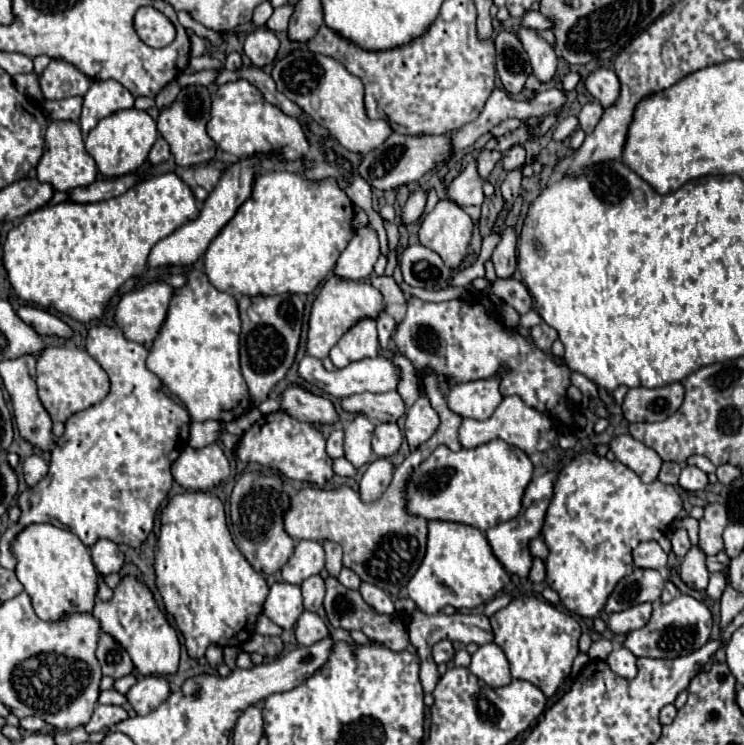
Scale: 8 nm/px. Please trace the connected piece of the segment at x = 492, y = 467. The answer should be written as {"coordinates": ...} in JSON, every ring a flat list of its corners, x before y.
{"coordinates":[[493,439,475,449,461,449,457,453,441,445,417,465,407,479,405,511,411,517,423,517,427,521,455,521,487,531,517,517,521,497,531,477,533,465,529,457,501,439]]}

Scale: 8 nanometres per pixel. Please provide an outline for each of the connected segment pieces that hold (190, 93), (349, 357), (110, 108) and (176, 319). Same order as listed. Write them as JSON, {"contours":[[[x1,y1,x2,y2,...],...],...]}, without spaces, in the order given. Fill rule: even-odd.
{"contours":[[[185,87,185,89,181,89,177,101,169,109,163,109,161,115,157,117,157,129,163,135,163,139,169,143,171,153,175,157,175,163,181,167,209,163,215,159,215,153,217,153,215,141,205,131,205,123,209,119,209,109,211,109,209,101,211,101,209,89]],[[363,319,339,339,339,343,331,349,329,357,337,369,343,369,353,361,377,357,377,353,379,353,379,341,375,321]],[[93,81,91,89,83,97,83,113,79,127,87,135,103,117,109,117,121,109,133,109,133,95,117,81]],[[193,269,187,275,189,283,183,289,175,289,175,297,171,299,167,319,151,347,147,357,147,367,159,375,165,387,175,393,185,405,193,421,207,421,207,419,233,419,237,415,247,413,253,405,249,399,249,391,239,367,239,311,237,303,229,293,215,289,207,275,199,269]]]}

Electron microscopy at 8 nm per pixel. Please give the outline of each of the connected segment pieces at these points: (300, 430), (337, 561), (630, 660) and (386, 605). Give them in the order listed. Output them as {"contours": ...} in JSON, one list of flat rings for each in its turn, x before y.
{"contours":[[[275,411,269,415,263,415,249,431,243,433,235,457,241,461,255,461,265,469,279,471,281,475,297,481,315,483,319,487,325,487,325,483,335,475,333,473,333,459,325,451,325,435,321,429,317,429,311,423,303,423,295,417,291,417,285,411]],[[327,541,327,543,323,545,323,549,325,549,325,555,327,555,327,565,325,565,325,569,329,571,331,577,337,579,339,573,341,573,341,569,343,569,343,563,341,563,341,547,335,545,333,541]],[[619,647,615,649,609,657,607,657,607,665,621,677,625,679,635,679,637,675,637,657,625,649,625,647]],[[361,583,359,593,363,595,365,603,367,603,373,611,377,611,377,613,381,613,381,615,393,615,393,613,395,613,393,601,391,601,391,599,387,597,387,593,381,591,379,587,369,585,369,583]]]}

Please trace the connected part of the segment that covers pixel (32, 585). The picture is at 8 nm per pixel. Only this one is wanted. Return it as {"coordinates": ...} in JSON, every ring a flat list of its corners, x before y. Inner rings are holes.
{"coordinates":[[51,523,31,525,21,531,13,543,17,557,17,579,31,597,35,613,43,621,61,621,69,613,91,613,97,601,99,575,93,565,89,549,77,535,59,529]]}

